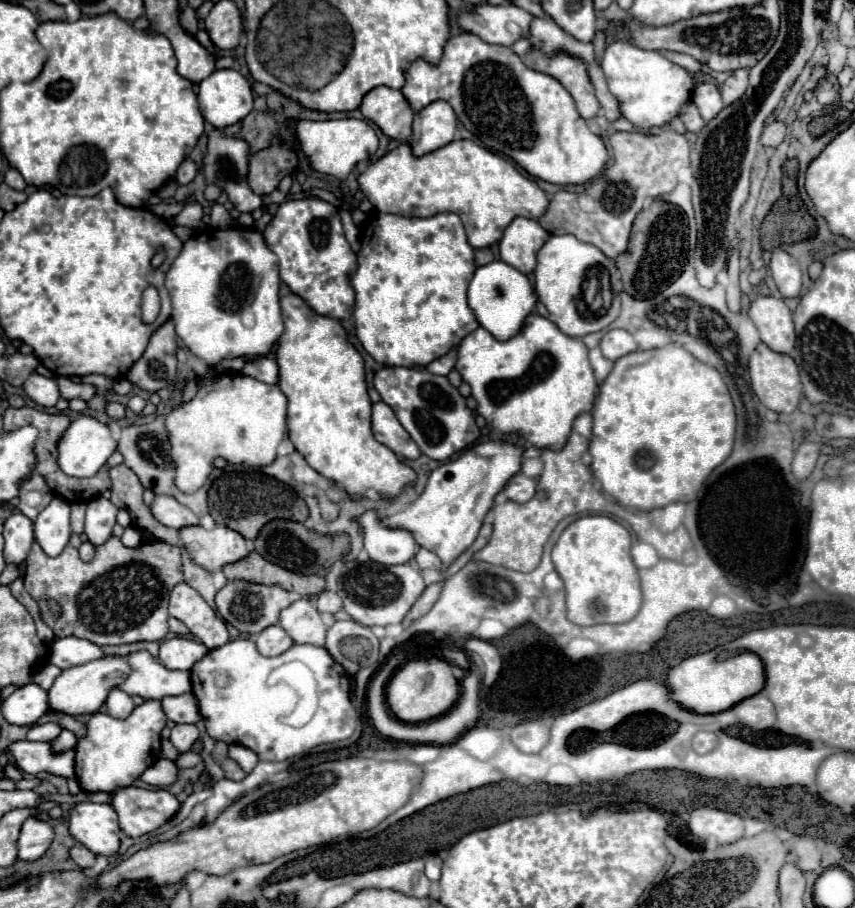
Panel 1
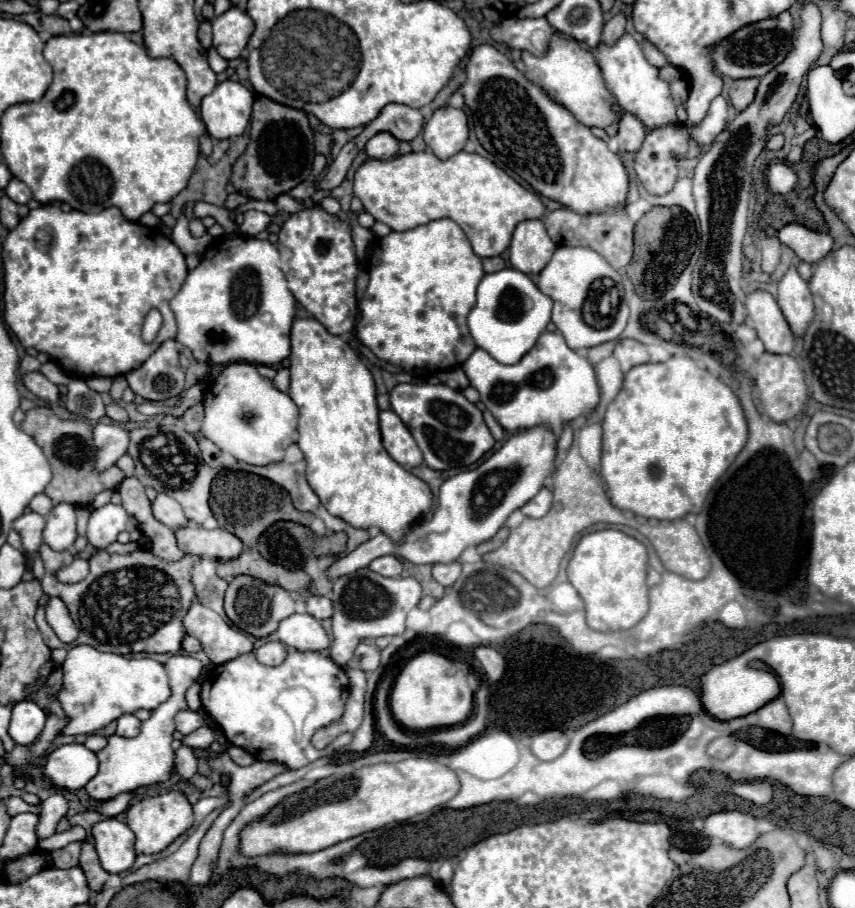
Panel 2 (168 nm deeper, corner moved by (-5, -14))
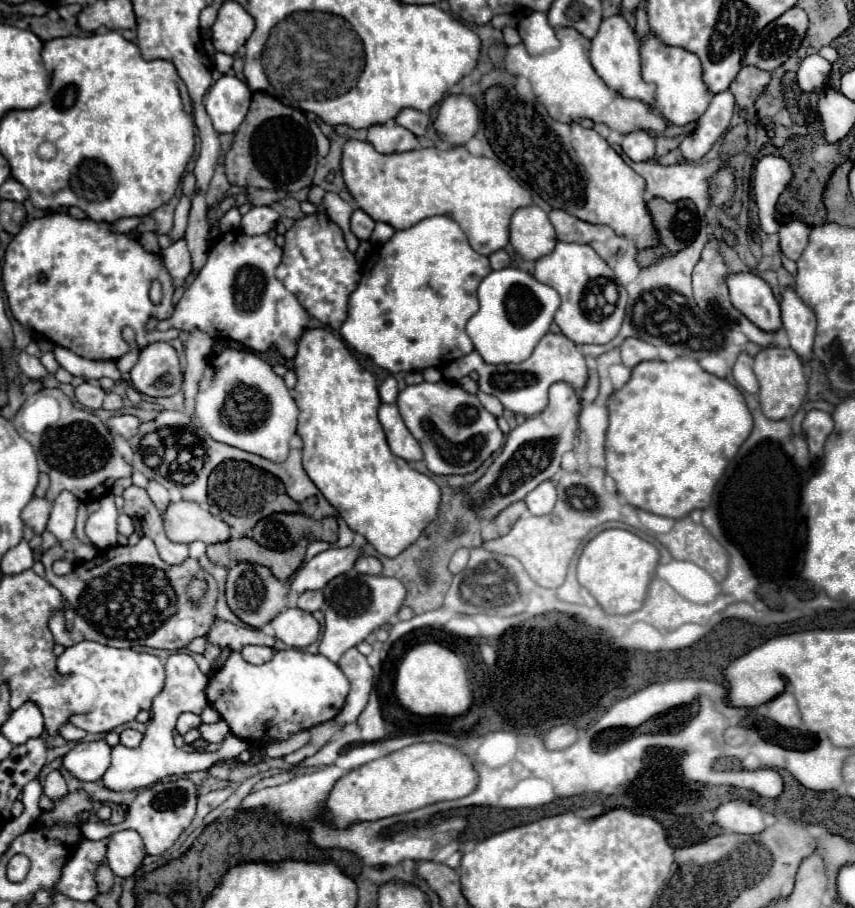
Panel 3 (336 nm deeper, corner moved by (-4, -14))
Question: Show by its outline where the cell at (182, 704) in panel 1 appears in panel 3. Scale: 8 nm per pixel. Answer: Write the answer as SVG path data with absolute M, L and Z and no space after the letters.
M181 714L179 720L177 720L177 732L179 732L181 736L185 736L189 730L197 728L199 724L201 724L199 714Z

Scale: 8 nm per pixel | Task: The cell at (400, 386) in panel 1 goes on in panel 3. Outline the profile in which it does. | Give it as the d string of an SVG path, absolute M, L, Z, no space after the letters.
M439 380L435 384L421 382L407 386L397 406L405 420L405 426L417 438L423 448L423 460L433 474L469 474L475 472L493 452L503 446L503 432L497 426L497 418L487 412L475 394L465 392L459 384Z

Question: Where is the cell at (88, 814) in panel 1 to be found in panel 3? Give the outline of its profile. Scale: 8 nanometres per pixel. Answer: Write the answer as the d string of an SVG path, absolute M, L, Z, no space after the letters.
M123 830L109 836L107 842L107 866L113 870L115 876L129 878L137 872L145 858L143 840L133 830Z

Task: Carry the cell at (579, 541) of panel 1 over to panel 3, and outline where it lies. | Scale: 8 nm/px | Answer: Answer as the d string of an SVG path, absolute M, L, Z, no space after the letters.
M603 530L583 548L577 564L579 584L585 586L609 614L631 614L643 606L647 584L659 564L659 550L629 530Z

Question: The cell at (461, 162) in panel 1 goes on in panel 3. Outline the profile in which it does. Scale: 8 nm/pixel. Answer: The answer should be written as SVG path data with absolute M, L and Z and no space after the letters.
M347 140L341 156L341 174L357 206L375 222L403 230L423 218L443 214L463 228L471 248L483 256L507 246L513 210L531 204L531 194L515 182L507 170L491 158L469 154L463 146L379 154L369 142Z

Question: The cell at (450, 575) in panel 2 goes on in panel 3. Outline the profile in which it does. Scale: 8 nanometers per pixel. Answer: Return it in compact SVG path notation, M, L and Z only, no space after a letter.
M459 548L459 550L453 554L451 562L449 562L449 570L451 570L453 574L463 572L465 566L467 566L467 560L469 560L469 550L467 550L467 548Z

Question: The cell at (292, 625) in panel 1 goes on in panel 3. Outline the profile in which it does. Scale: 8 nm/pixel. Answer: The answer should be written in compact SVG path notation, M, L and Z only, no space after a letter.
M301 608L281 610L271 620L271 628L275 630L275 638L293 648L305 648L319 638L319 622L311 612L303 612Z

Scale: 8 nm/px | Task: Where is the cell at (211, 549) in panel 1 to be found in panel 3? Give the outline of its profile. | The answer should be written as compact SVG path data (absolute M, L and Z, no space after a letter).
M189 500L171 502L167 512L163 512L163 524L167 538L173 542L191 544L201 540L205 544L215 544L231 538L231 530L221 518L203 512L201 504Z

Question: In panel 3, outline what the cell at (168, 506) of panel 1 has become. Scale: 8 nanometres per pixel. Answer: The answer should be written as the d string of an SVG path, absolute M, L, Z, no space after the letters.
M149 480L149 484L147 484L147 494L149 494L149 498L153 500L153 504L163 512L167 506L169 506L169 492L167 492L167 488L163 488L161 484L155 484L155 480Z

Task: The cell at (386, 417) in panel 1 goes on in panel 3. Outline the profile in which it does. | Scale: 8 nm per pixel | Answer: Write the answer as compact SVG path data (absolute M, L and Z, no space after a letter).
M381 404L379 408L379 422L383 424L383 430L387 434L387 442L389 448L395 456L413 462L413 460L421 460L423 452L419 442L411 436L411 432L407 430L397 404Z

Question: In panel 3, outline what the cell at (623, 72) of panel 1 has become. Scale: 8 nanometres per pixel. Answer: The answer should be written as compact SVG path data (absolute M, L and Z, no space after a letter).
M621 14L609 16L601 22L599 32L591 40L591 64L595 72L617 92L621 92L625 98L637 98L647 104L653 104L653 94L655 86L647 84L641 78L641 58L639 58L639 42L633 32L633 28L627 24L627 20Z

